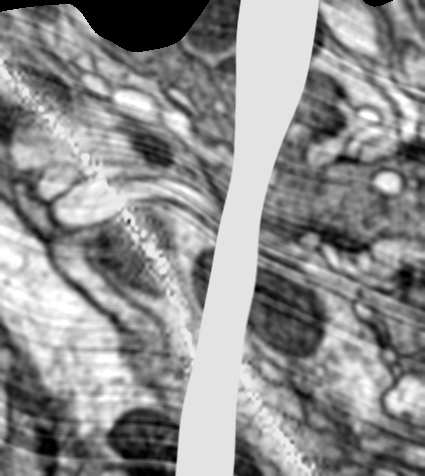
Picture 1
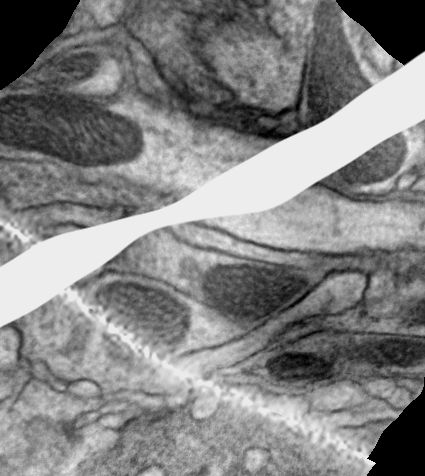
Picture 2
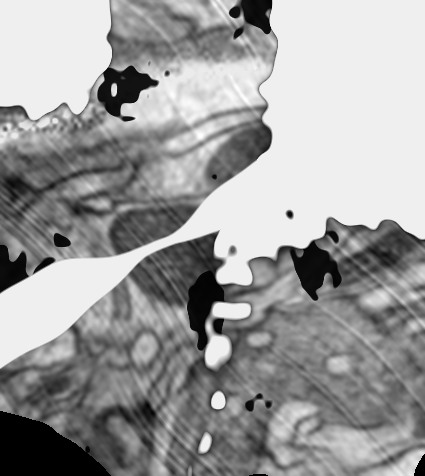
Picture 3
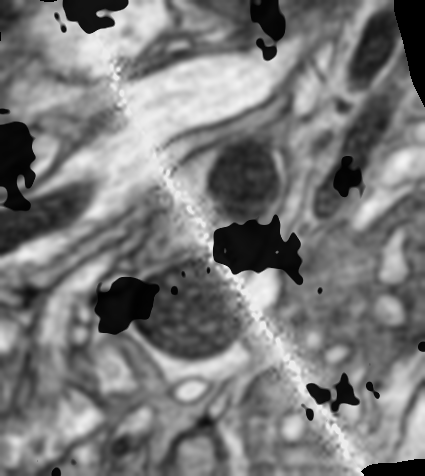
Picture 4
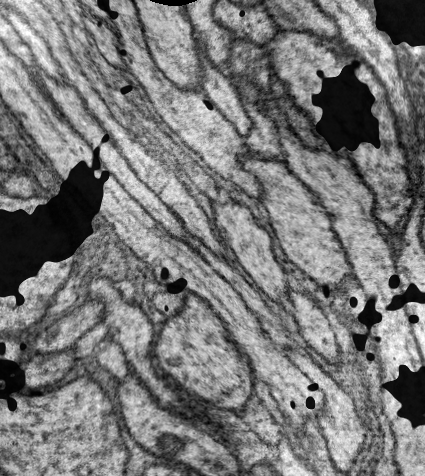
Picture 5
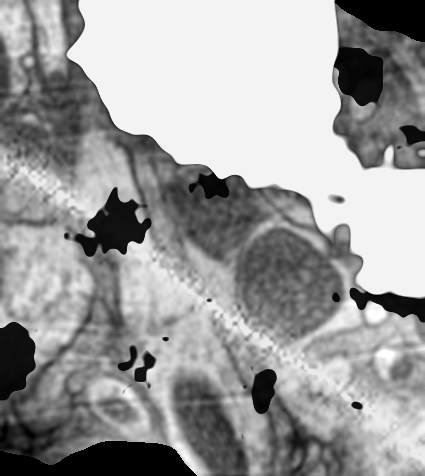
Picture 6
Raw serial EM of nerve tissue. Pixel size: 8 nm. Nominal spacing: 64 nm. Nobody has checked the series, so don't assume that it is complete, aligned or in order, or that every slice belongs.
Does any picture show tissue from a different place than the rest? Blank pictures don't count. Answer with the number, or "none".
5

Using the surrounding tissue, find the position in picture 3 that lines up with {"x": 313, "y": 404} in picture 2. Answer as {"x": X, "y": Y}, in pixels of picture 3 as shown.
{"x": 393, "y": 289}

